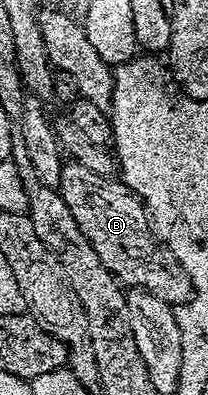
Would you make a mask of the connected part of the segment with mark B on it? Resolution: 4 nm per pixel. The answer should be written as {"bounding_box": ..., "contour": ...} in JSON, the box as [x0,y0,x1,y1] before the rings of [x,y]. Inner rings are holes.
{"bounding_box":[60,162,192,306],"contour":[[[66,162],[62,165],[60,191],[68,210],[72,210],[72,218],[76,218],[76,226],[80,226],[84,238],[88,238],[88,242],[92,242],[92,250],[96,250],[96,254],[100,254],[100,262],[104,262],[104,266],[117,278],[119,284],[130,290],[156,294],[156,298],[160,298],[171,306],[181,306],[189,301],[192,289],[188,274],[184,274],[181,264],[158,239],[145,204],[131,193],[121,179],[110,174],[96,173],[93,167],[88,165]]]}

